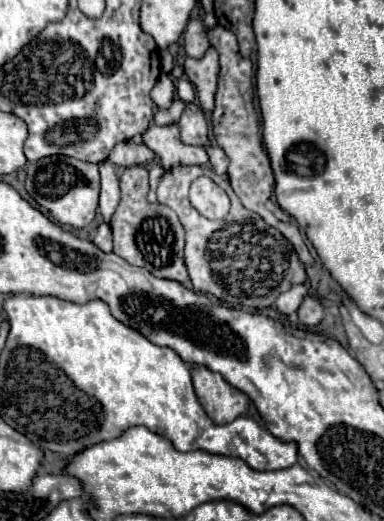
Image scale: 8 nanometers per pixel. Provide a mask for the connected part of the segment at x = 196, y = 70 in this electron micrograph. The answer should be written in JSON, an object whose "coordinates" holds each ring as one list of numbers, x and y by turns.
{"coordinates":[[210,48,202,60,186,58,184,72,196,88,196,96,198,96,202,110,212,112,214,96,216,96,216,82,218,82,218,54,216,54,216,50]]}

